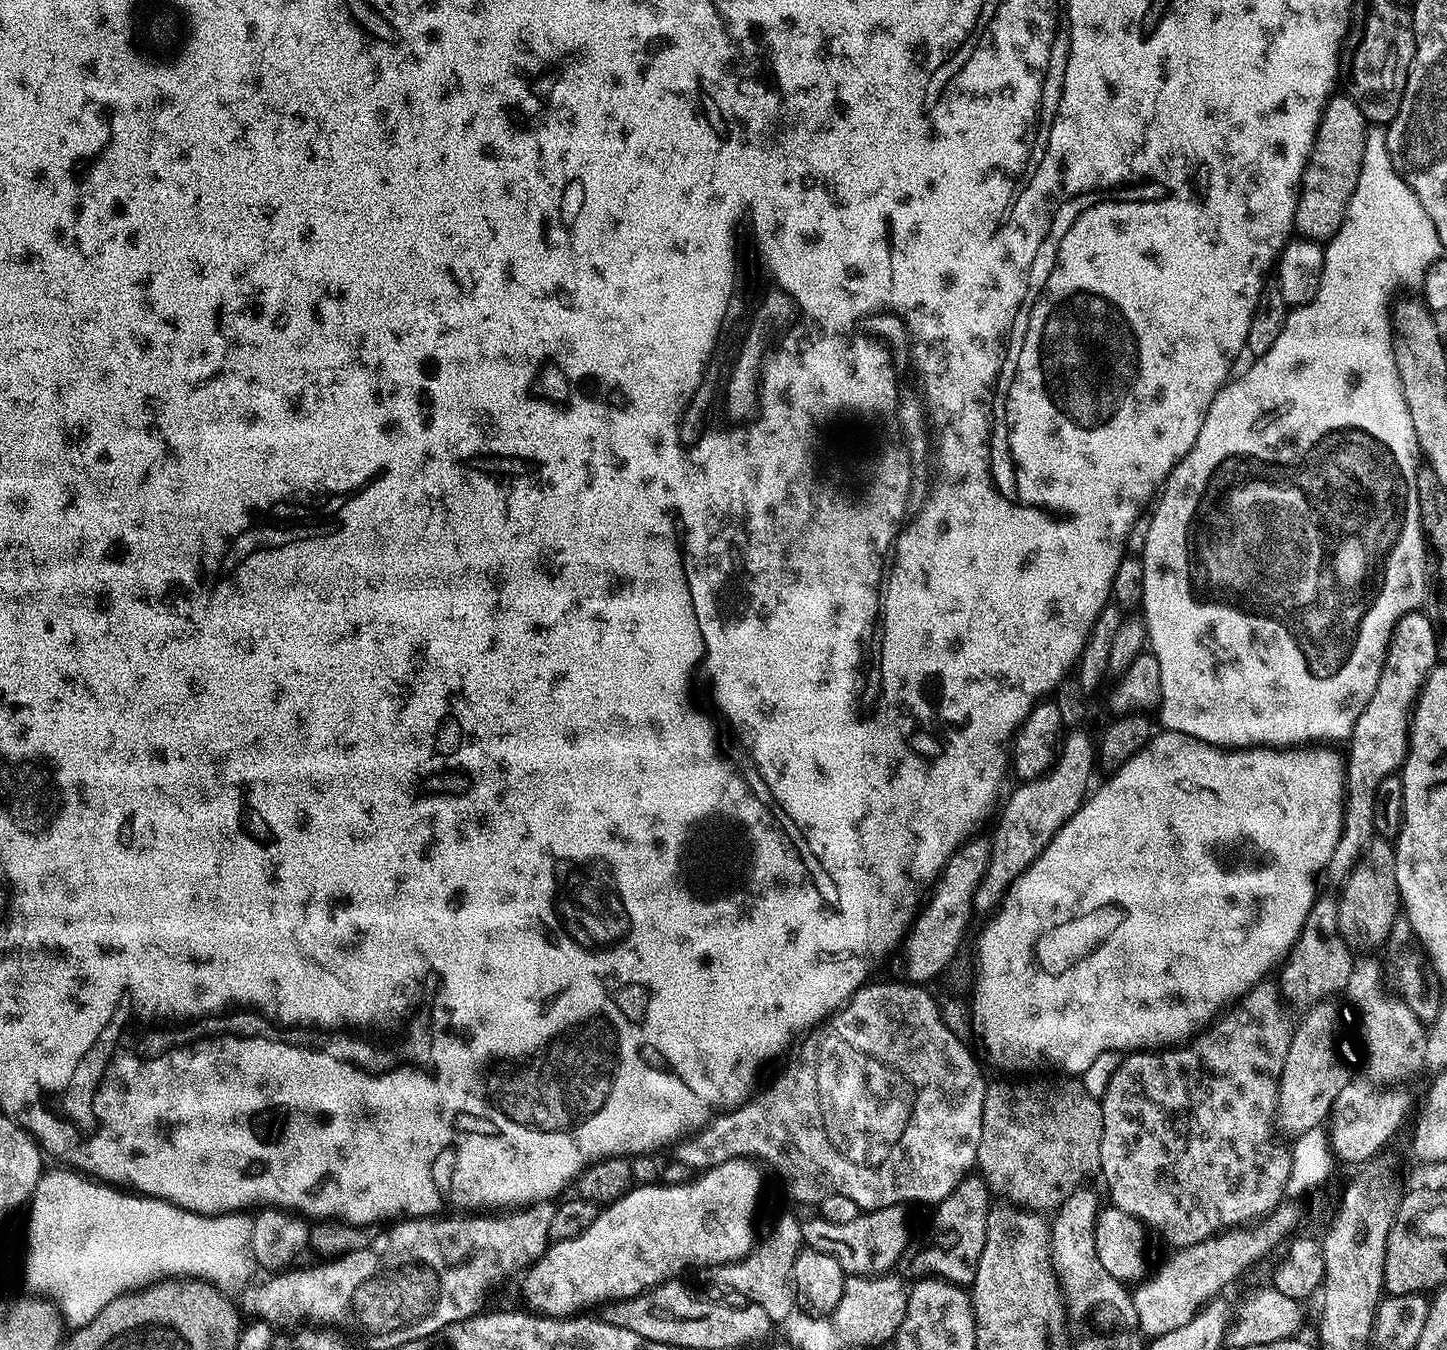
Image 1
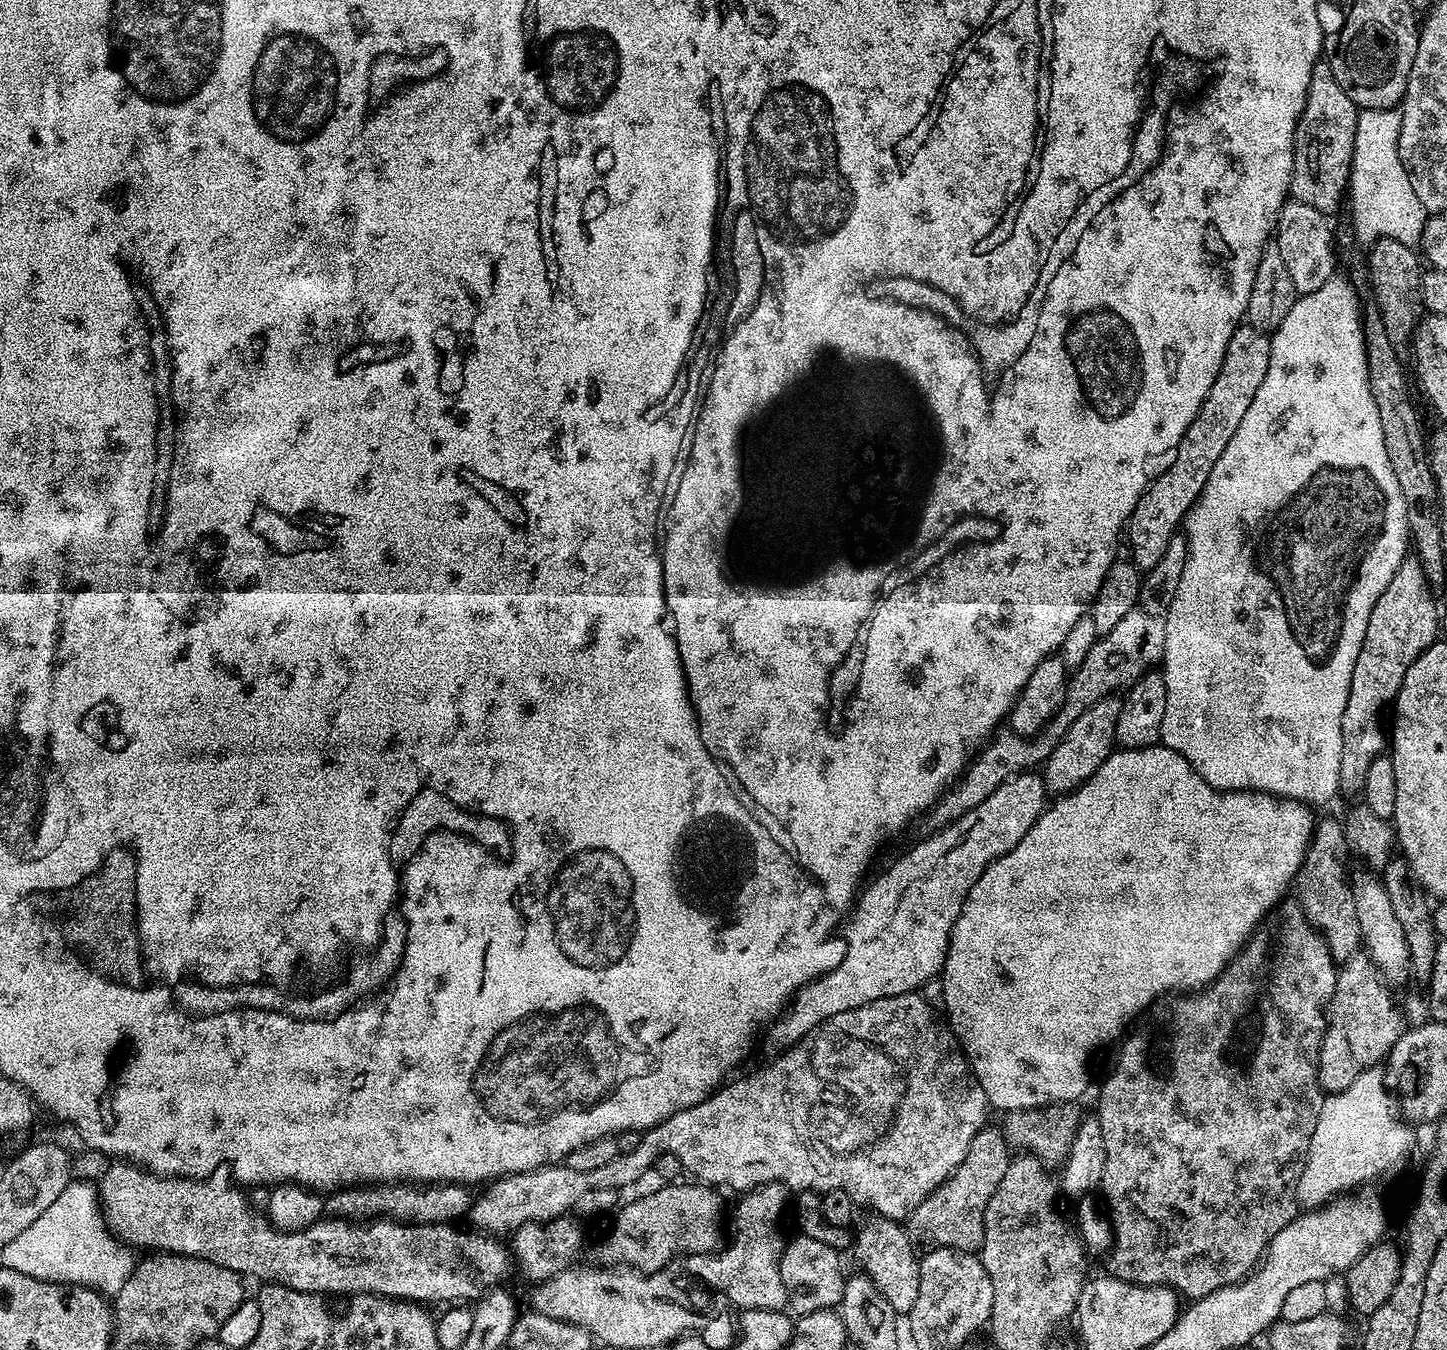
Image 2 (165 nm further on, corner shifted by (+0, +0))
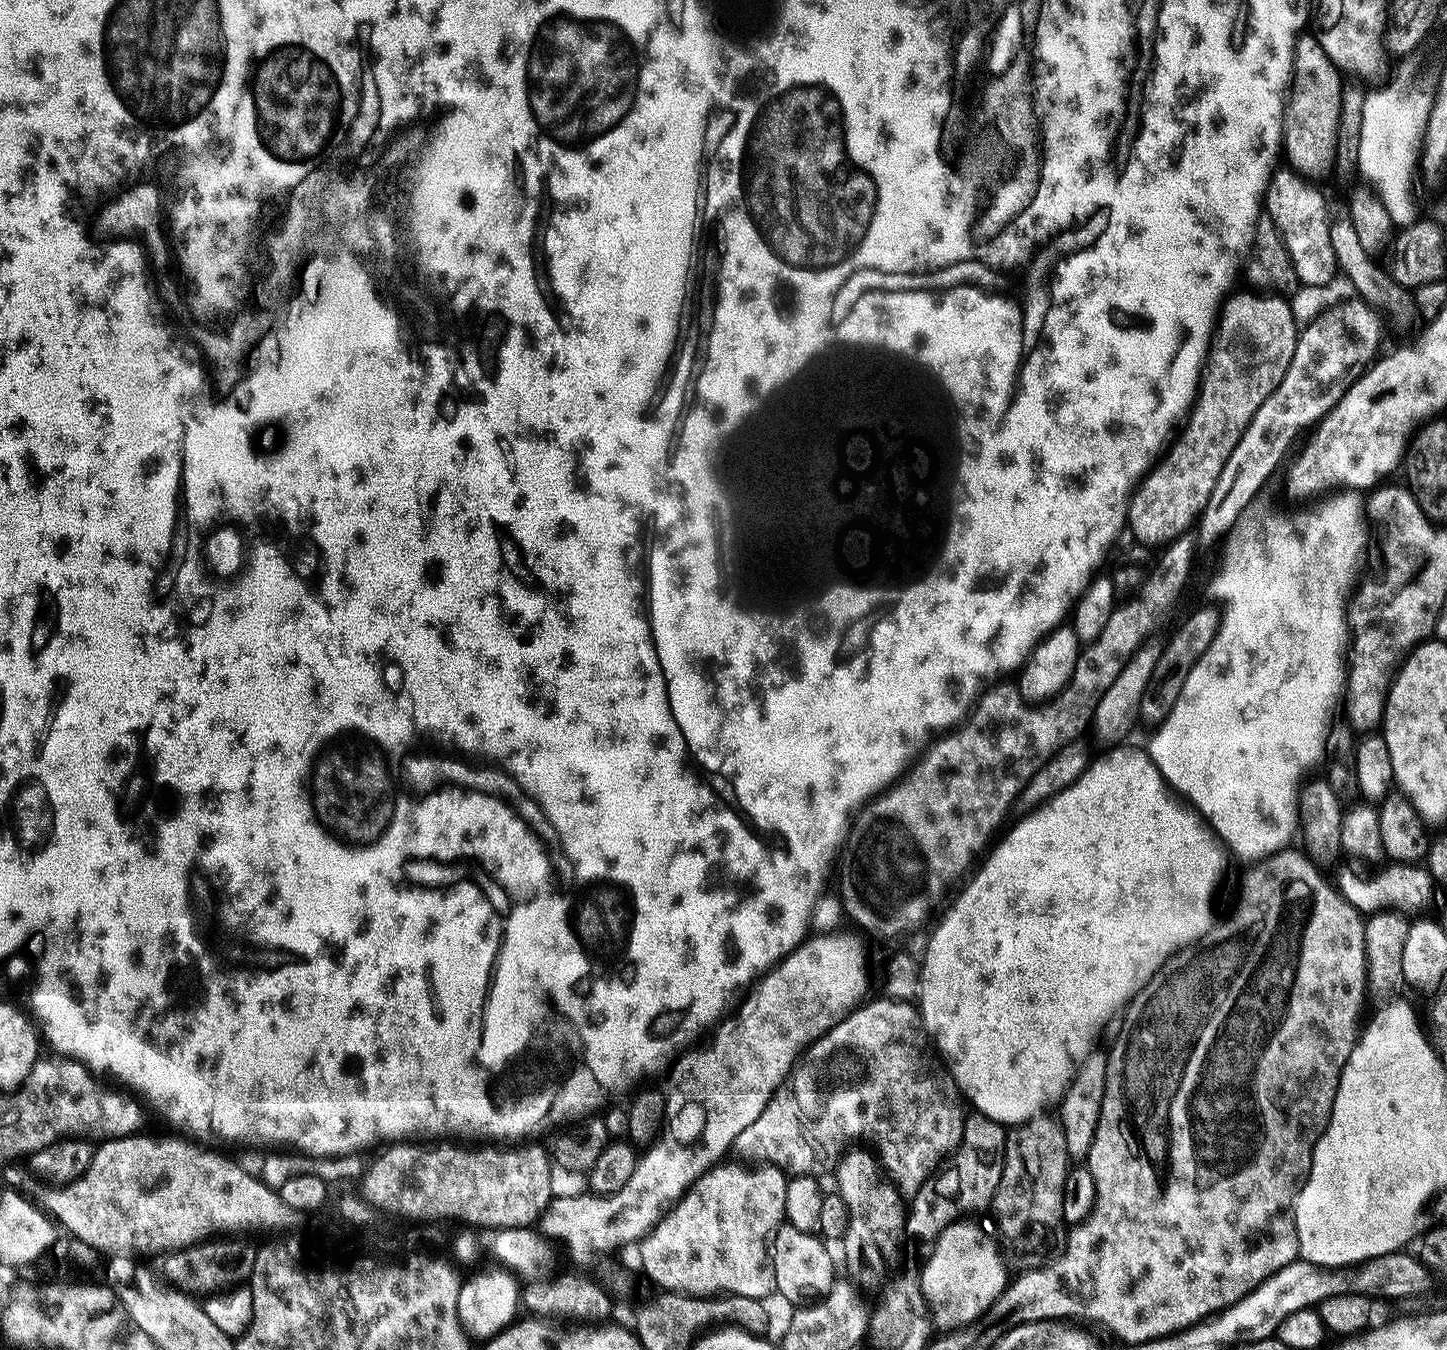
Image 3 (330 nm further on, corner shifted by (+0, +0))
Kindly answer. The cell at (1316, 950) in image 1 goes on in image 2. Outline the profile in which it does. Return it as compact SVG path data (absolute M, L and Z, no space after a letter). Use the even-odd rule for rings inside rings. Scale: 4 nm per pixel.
M1339 819L1320 820L1314 824L1308 853L1300 867L1300 874L1294 881L1295 891L1304 909L1306 918L1328 944L1332 959L1343 962L1361 951L1360 923L1358 910L1354 910L1354 894L1348 876L1350 849L1344 837L1344 826Z

